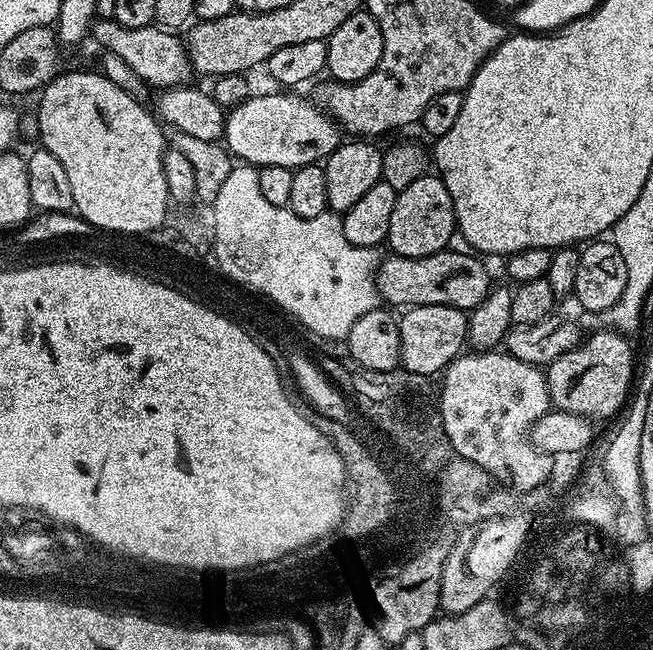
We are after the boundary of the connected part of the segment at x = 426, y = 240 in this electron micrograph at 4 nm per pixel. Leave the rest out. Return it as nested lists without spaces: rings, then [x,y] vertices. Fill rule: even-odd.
[[[425,174],[422,178],[418,178],[418,182],[410,182],[410,186],[397,191],[386,241],[387,247],[392,247],[389,249],[395,255],[422,258],[438,254],[451,245],[448,243],[457,232],[454,202],[450,198],[450,190],[446,190],[439,175]]]

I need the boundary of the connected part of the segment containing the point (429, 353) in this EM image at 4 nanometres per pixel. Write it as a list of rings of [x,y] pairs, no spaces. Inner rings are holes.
[[[418,306],[409,308],[399,317],[400,363],[407,372],[414,372],[425,378],[443,373],[448,365],[465,351],[468,341],[469,313],[454,306]]]

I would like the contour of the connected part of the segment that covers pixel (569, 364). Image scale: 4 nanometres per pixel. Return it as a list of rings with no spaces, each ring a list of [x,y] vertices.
[[[596,330],[593,336],[585,335],[574,350],[562,354],[555,362],[547,365],[552,408],[557,412],[584,416],[593,422],[610,419],[621,407],[620,412],[634,384],[634,352],[632,356],[628,340],[627,335],[618,332]]]

